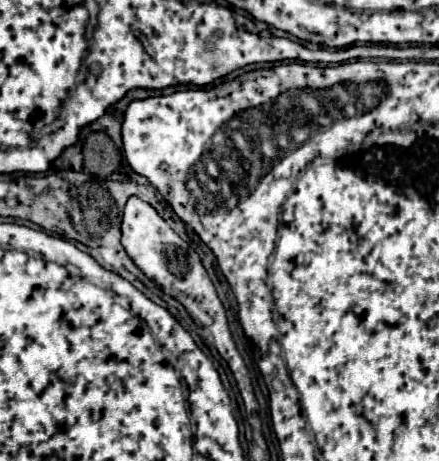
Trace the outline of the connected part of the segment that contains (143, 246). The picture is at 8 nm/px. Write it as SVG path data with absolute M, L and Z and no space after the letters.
M129 198L125 212L123 212L123 222L121 222L121 244L127 252L127 256L135 262L135 266L149 278L153 280L165 294L173 296L175 300L179 300L185 310L189 312L189 316L195 320L199 320L203 326L211 326L211 334L215 338L215 348L221 354L221 358L229 364L239 392L243 396L245 406L257 406L253 388L251 388L251 380L249 380L249 372L247 366L241 358L241 354L235 348L235 342L231 338L229 326L227 326L227 318L225 318L225 310L217 298L217 292L197 256L197 252L183 240L179 238L169 224L155 212L153 206L149 206L147 202L139 200L139 198Z

